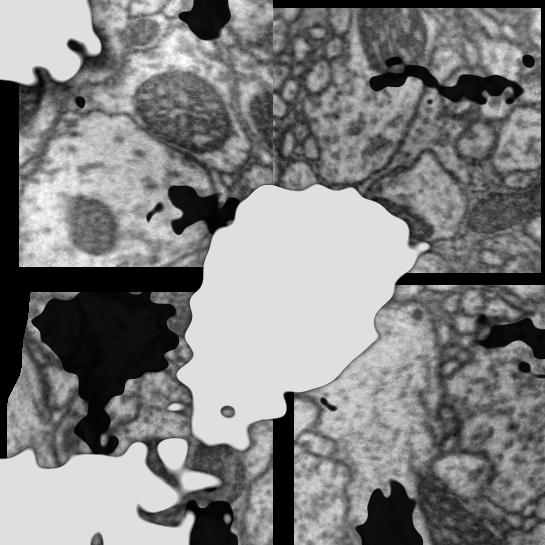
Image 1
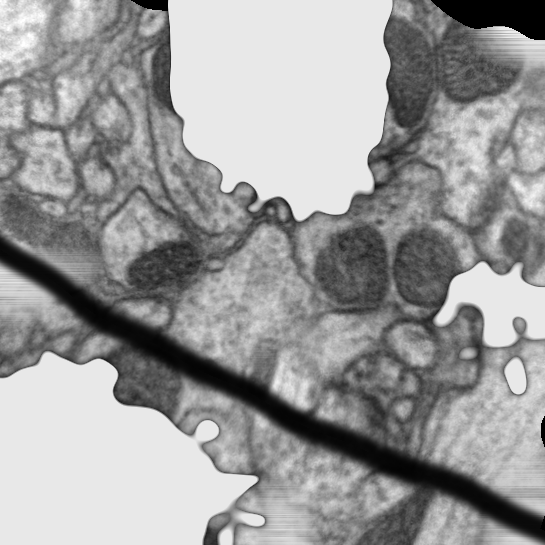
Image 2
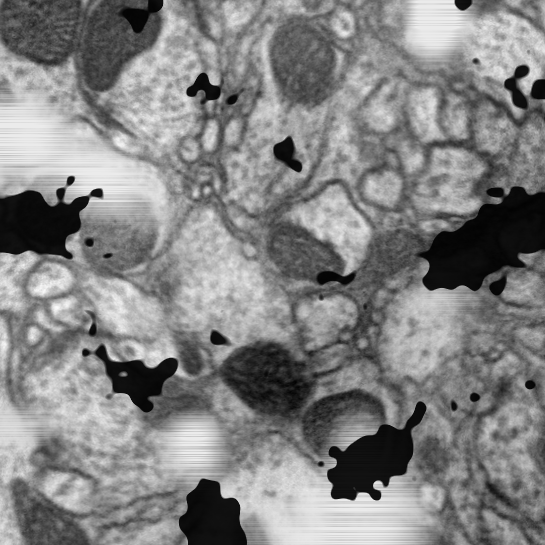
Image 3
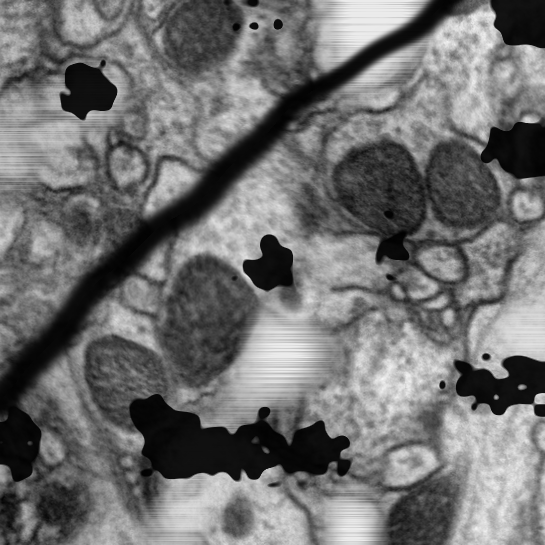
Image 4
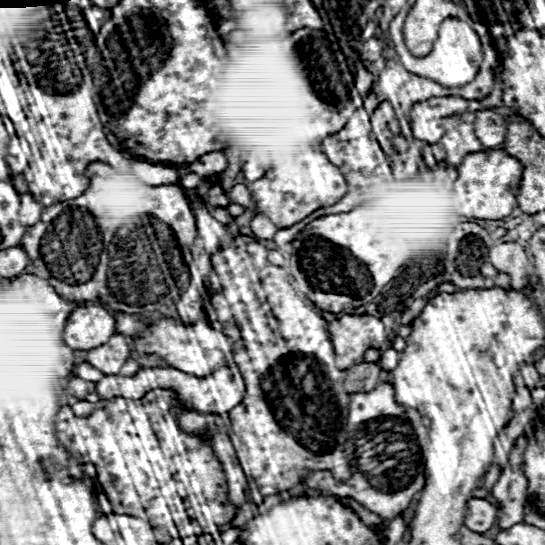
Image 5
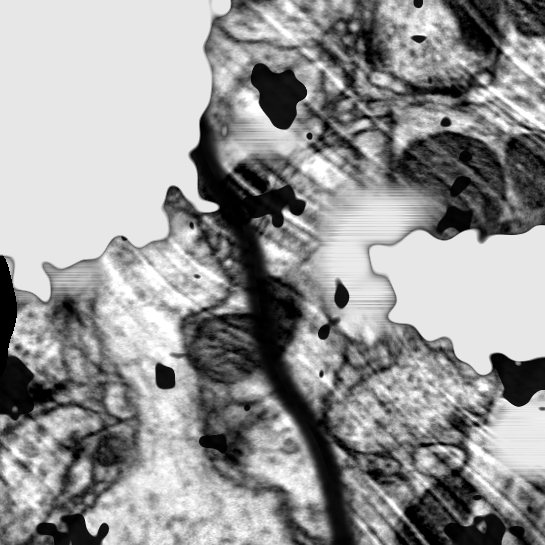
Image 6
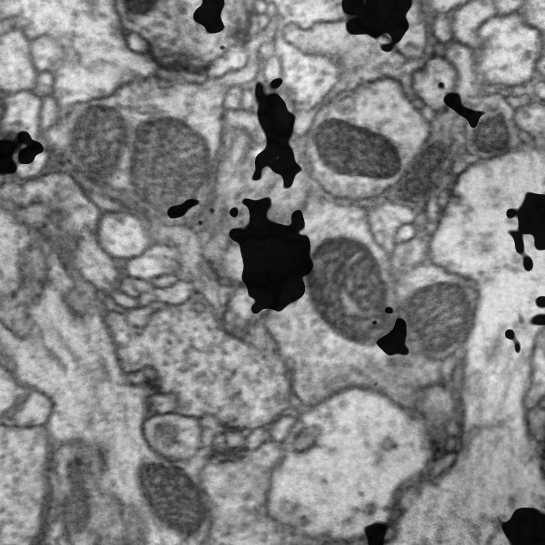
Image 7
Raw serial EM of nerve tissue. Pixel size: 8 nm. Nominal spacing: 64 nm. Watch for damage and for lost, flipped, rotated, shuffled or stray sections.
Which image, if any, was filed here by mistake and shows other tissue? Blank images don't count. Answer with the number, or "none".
none

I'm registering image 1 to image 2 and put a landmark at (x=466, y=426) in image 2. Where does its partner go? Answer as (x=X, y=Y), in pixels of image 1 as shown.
(x=391, y=337)

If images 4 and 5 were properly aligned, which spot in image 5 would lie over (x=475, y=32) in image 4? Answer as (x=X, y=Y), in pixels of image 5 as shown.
(x=41, y=112)

